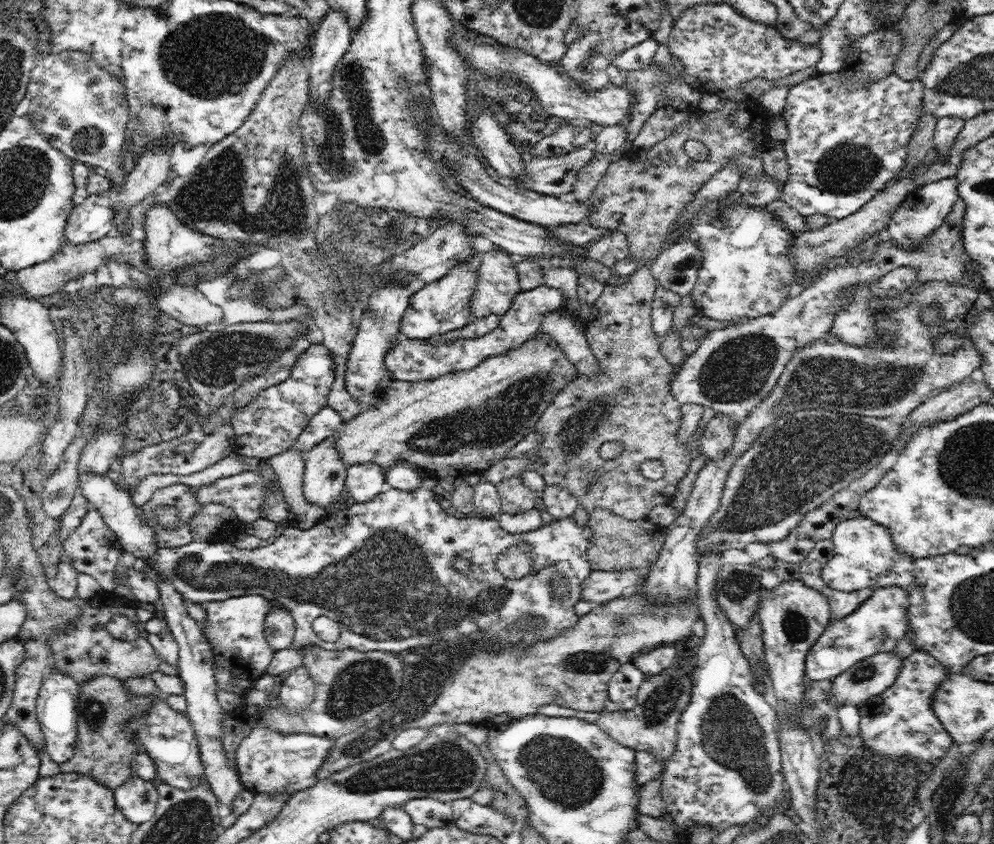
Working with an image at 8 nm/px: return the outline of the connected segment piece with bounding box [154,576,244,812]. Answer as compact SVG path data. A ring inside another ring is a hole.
M154 576L160 600L164 603L164 615L169 631L174 636L179 647L179 658L177 669L179 676L183 680L185 701L187 704L186 713L194 726L194 733L198 740L200 758L204 767L204 774L208 779L208 784L214 791L215 797L230 812L234 812L234 798L242 791L243 784L238 772L234 772L227 763L226 755L222 748L222 718L226 711L222 709L218 699L216 699L216 679L214 679L214 658L211 643L205 638L200 624L192 620L186 611L186 601L180 592L176 591L174 584L170 580L163 580L162 577Z

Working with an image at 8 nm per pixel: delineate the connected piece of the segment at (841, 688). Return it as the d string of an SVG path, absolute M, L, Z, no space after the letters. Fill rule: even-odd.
M892 651L878 652L858 661L832 680L830 697L839 706L849 703L862 706L866 699L879 695L894 684L902 662L898 653Z

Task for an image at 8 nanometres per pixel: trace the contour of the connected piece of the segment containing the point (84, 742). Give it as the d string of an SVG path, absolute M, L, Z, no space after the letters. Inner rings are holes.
M100 675L92 677L90 680L85 680L79 683L79 697L77 698L77 737L75 740L75 753L70 757L70 760L60 764L62 773L78 772L88 775L93 778L98 784L102 784L111 788L117 789L122 783L125 783L131 778L131 760L136 753L140 753L136 743L131 736L125 736L123 726L136 718L136 716L144 716L150 708L152 708L153 698L151 696L131 696L127 692L123 681L108 675Z

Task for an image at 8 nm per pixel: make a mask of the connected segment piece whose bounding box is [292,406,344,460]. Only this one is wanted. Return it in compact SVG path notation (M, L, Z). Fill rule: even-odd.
M326 406L312 417L292 447L302 451L302 456L306 460L309 457L309 450L315 444L322 442L327 436L334 435L334 432L337 432L343 424L340 414L333 408Z

